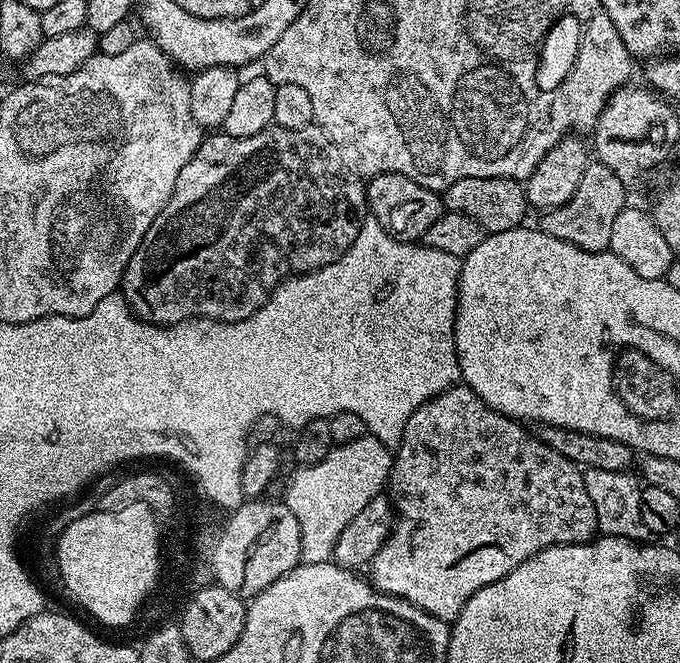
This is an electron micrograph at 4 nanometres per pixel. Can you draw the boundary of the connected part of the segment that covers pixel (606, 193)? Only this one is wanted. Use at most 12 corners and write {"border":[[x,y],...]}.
{"border":[[590,162],[570,202],[538,227],[587,252],[606,252],[626,206],[625,181]]}

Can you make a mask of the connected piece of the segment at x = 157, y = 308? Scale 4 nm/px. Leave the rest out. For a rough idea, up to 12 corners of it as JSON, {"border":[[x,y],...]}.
{"border":[[319,126],[203,137],[124,271],[147,324],[250,318],[346,254]]}

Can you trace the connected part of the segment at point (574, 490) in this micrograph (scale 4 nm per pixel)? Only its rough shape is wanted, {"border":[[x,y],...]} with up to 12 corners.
{"border":[[466,386],[406,422],[379,592],[451,622],[597,535],[584,473]]}

